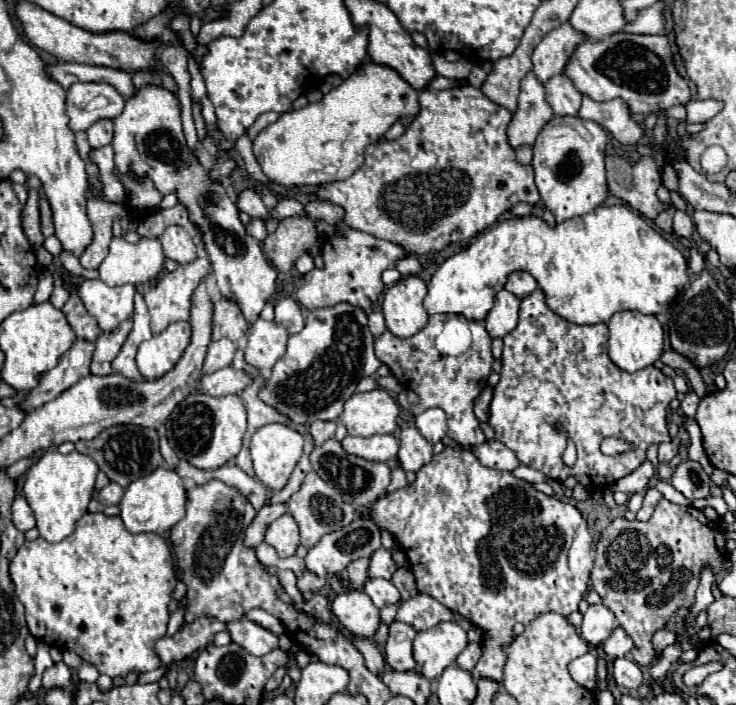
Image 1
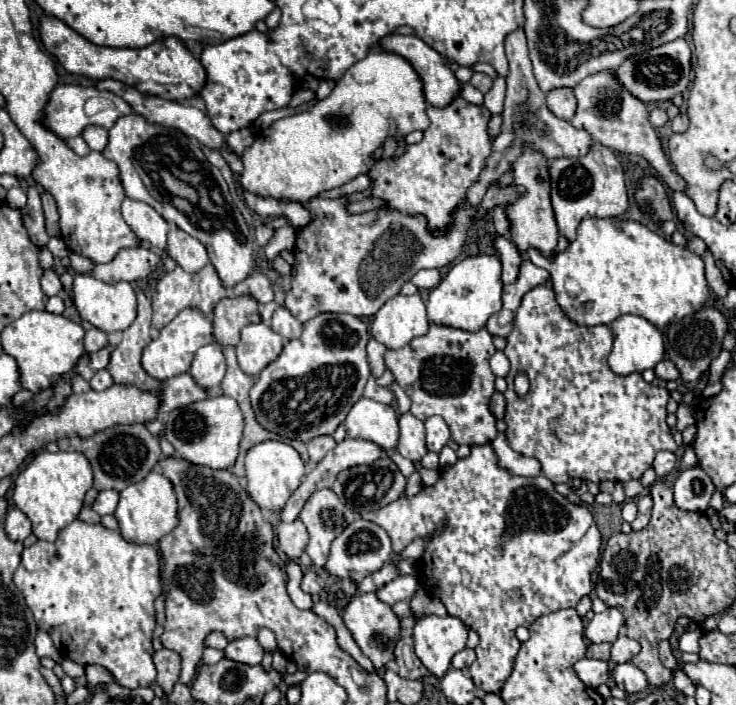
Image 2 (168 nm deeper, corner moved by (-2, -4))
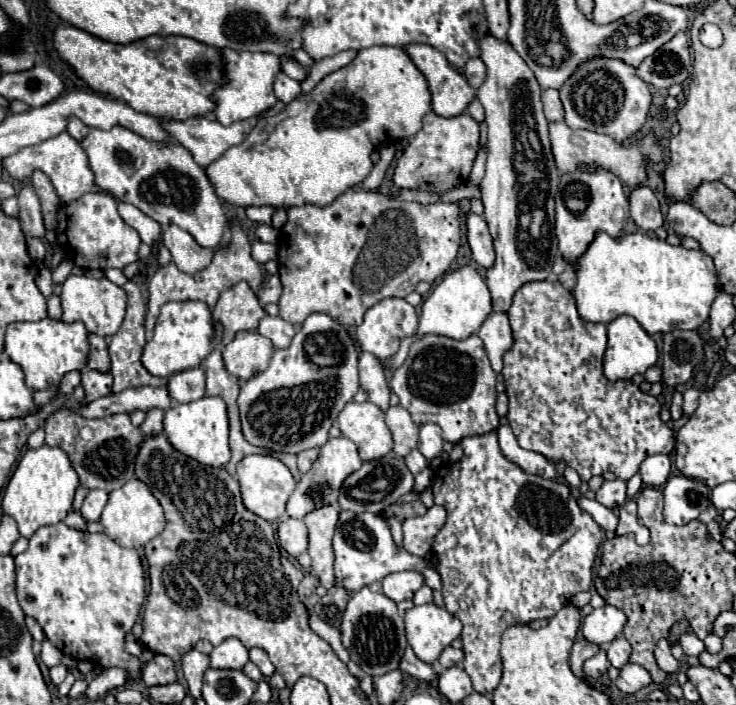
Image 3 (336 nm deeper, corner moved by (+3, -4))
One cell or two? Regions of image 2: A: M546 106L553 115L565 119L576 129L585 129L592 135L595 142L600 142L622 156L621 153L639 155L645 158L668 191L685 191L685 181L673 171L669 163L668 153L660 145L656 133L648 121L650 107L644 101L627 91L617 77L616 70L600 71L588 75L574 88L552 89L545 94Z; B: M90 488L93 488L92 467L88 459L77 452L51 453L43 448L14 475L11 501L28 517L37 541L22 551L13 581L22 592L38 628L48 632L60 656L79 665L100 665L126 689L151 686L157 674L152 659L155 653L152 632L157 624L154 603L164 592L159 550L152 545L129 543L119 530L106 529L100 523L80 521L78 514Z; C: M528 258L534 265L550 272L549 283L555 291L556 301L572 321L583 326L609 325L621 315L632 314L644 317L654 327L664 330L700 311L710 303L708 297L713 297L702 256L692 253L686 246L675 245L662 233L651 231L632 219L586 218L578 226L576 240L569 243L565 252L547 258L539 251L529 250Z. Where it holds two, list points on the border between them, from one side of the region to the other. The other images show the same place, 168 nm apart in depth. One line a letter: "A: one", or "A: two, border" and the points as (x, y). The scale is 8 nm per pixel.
A: two, border (573, 88), (576, 108), (570, 121)
B: two, border (77, 518), (63, 526), (51, 541), (37, 540)
C: one

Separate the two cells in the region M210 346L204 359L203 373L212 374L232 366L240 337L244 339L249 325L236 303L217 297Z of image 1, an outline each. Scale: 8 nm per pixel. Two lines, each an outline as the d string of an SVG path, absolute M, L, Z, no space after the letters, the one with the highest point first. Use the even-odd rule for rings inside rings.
M217 297L213 305L214 317L211 340L218 341L226 338L238 344L238 339L240 337L244 339L246 332L249 331L249 325L242 311L236 303L231 303L223 297Z
M230 339L211 340L206 359L204 359L203 373L212 374L232 366L237 348L237 343L230 341Z

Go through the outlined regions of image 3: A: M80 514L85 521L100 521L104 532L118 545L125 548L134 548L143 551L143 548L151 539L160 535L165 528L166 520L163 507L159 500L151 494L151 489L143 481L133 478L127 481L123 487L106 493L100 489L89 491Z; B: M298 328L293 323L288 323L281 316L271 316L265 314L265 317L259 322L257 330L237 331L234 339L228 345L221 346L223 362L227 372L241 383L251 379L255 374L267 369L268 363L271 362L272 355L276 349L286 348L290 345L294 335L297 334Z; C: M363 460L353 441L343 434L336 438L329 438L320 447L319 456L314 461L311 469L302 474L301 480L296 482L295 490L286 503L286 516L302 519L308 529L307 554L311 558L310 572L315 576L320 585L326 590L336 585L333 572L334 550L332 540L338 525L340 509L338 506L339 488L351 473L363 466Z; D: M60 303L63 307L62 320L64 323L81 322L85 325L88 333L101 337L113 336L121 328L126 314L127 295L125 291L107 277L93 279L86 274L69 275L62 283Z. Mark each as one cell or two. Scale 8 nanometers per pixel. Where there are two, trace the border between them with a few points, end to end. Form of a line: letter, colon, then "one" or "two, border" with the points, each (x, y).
A: two, border (108, 494), (99, 517), (100, 520)
B: two, border (256, 330), (263, 334), (276, 348)
C: two, border (336, 507), (329, 503), (319, 506), (311, 510), (302, 519)
D: one

